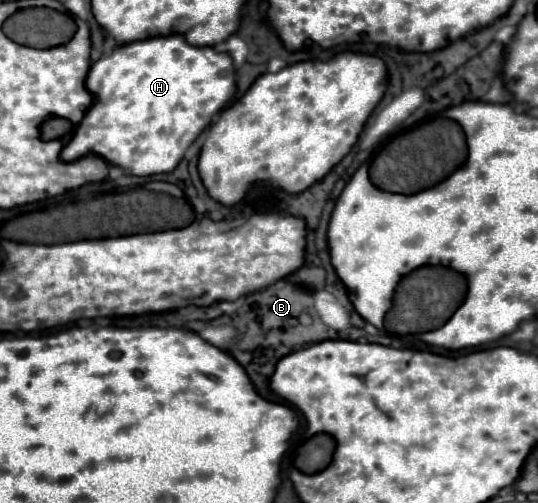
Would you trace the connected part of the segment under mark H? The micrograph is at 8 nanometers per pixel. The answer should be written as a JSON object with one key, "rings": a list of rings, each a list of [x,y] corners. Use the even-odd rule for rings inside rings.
{"rings":[[[171,34],[117,46],[111,56],[91,66],[85,88],[93,94],[93,104],[69,144],[61,150],[61,160],[73,162],[91,152],[109,162],[109,166],[123,168],[127,174],[153,176],[175,170],[185,150],[209,126],[213,114],[234,101],[235,70],[229,54],[219,54],[209,46],[191,46],[181,34]]]}

